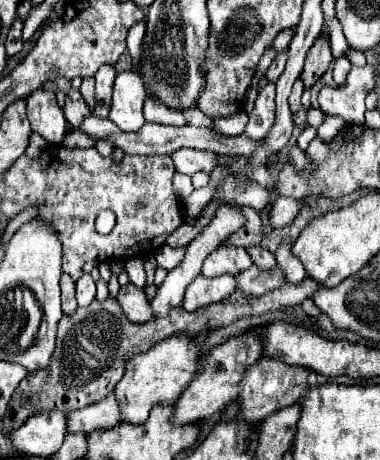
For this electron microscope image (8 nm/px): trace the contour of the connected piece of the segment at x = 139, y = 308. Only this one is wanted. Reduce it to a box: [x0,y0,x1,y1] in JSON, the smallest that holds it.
[116,284,152,324]

